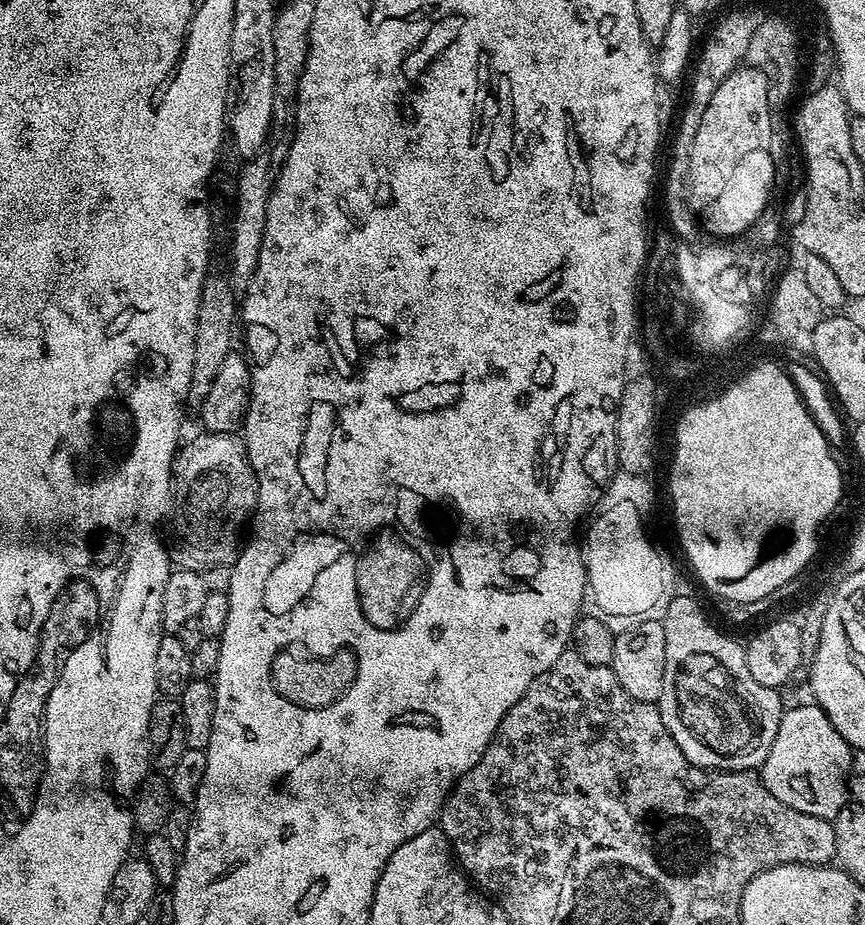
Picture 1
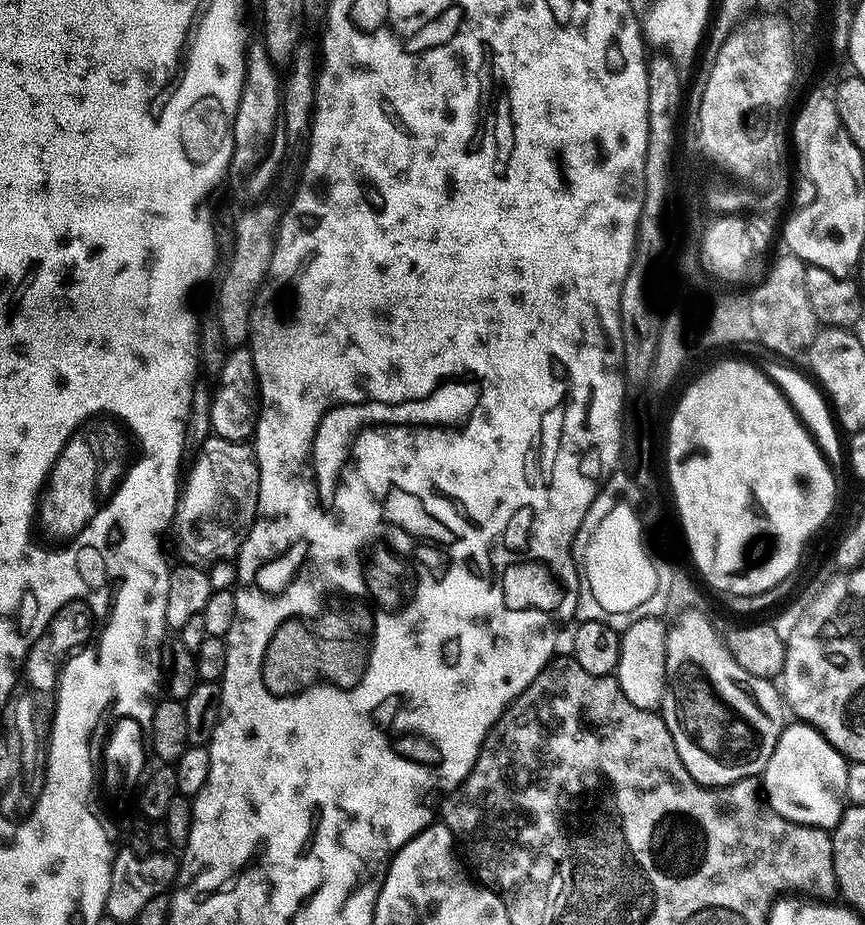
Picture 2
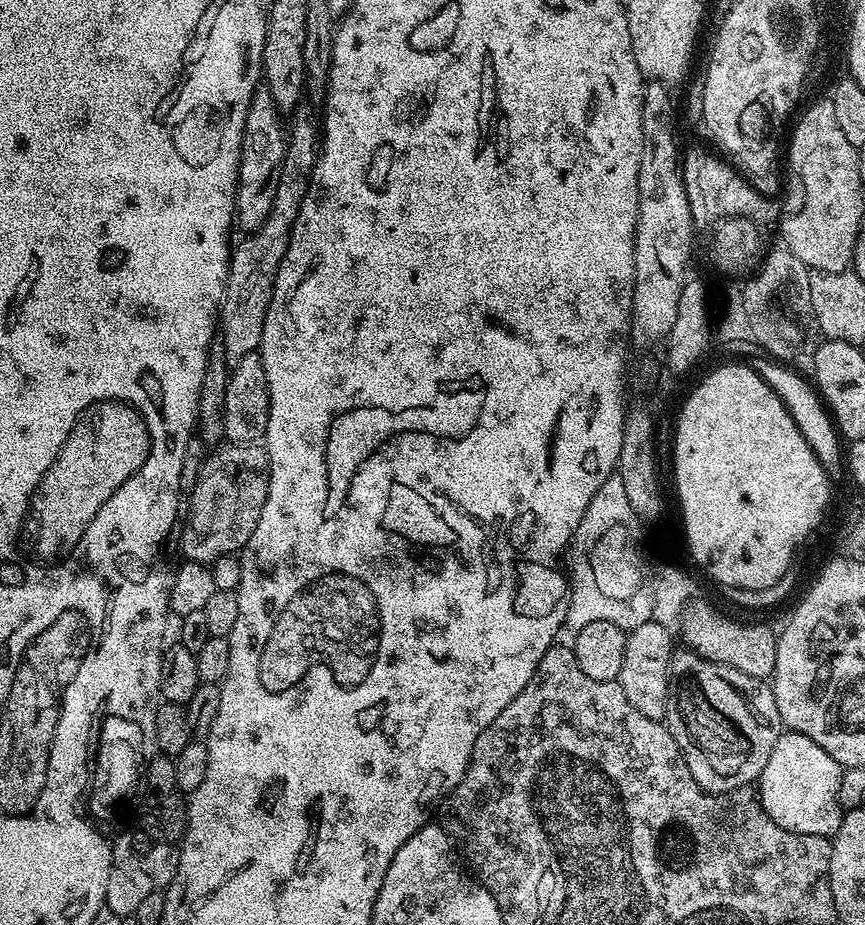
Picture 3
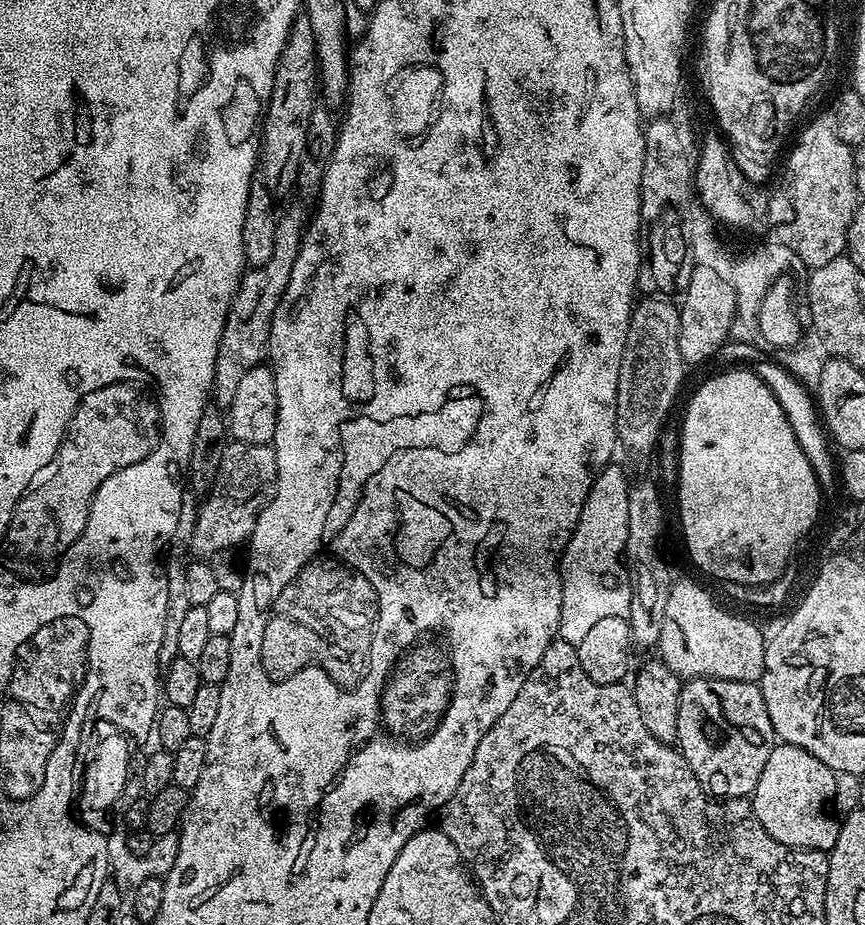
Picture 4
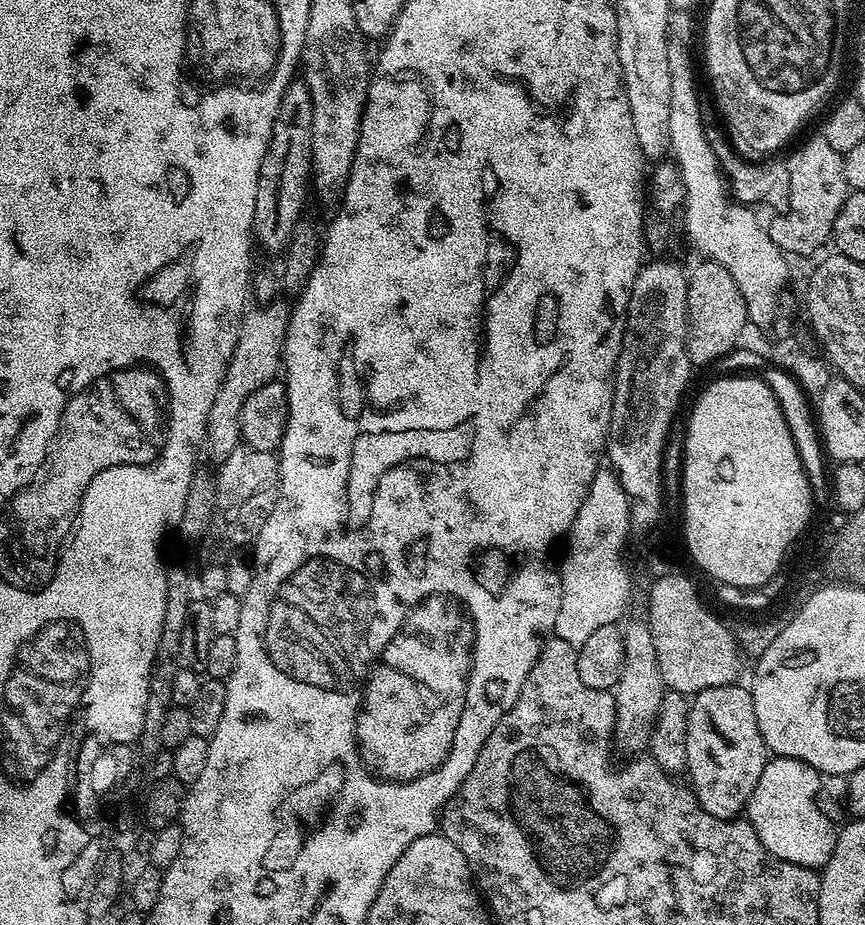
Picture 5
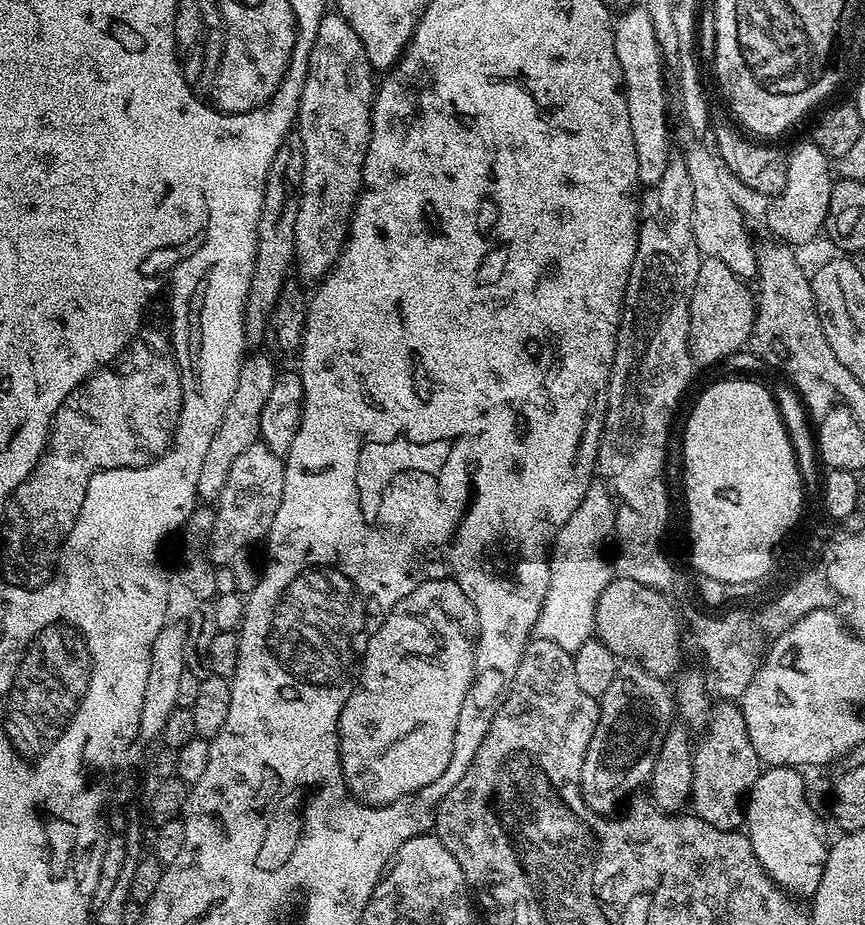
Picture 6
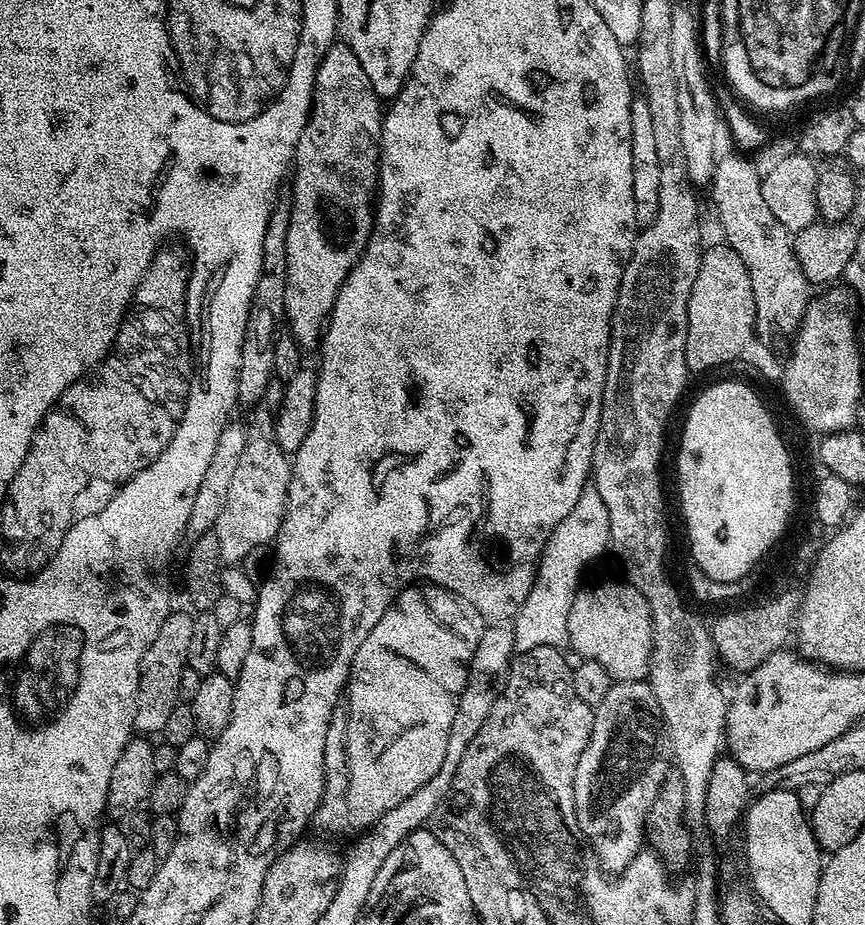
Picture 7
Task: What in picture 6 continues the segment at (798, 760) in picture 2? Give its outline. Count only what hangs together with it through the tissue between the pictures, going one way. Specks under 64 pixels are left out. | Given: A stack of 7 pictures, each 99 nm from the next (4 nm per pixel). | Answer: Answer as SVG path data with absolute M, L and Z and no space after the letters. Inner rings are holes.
M765 767L754 782L746 801L746 835L754 846L754 854L758 862L762 862L762 870L766 870L772 882L793 898L810 898L818 890L818 882L822 882L822 870L826 870L830 847L828 828L824 825L827 824L825 817L810 810L804 788L805 779L805 773L798 768Z

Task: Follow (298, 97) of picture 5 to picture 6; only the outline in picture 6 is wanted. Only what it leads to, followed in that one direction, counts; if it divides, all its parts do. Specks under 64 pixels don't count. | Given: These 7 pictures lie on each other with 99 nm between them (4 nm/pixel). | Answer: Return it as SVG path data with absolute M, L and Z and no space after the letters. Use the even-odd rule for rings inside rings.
M290 134L282 142L274 162L270 162L270 174L266 174L266 190L262 198L262 214L258 214L258 234L254 254L254 274L250 278L250 290L244 307L244 338L249 345L260 344L264 331L269 331L272 311L284 284L289 281L296 259L294 246L294 222L298 218L300 187L304 173L304 155L299 135Z

